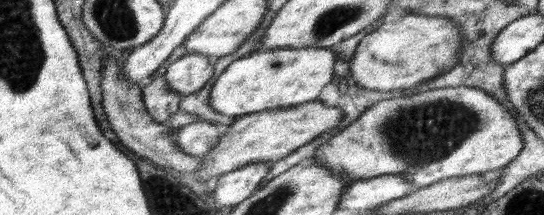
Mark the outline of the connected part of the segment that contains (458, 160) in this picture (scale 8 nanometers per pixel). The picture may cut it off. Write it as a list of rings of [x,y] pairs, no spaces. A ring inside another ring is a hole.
[[[450,87],[377,102],[315,150],[312,161],[326,165],[337,175],[346,175],[352,181],[402,175],[413,184],[414,189],[421,189],[452,177],[500,170],[512,162],[522,148],[524,144],[516,118],[496,97],[479,88]]]

